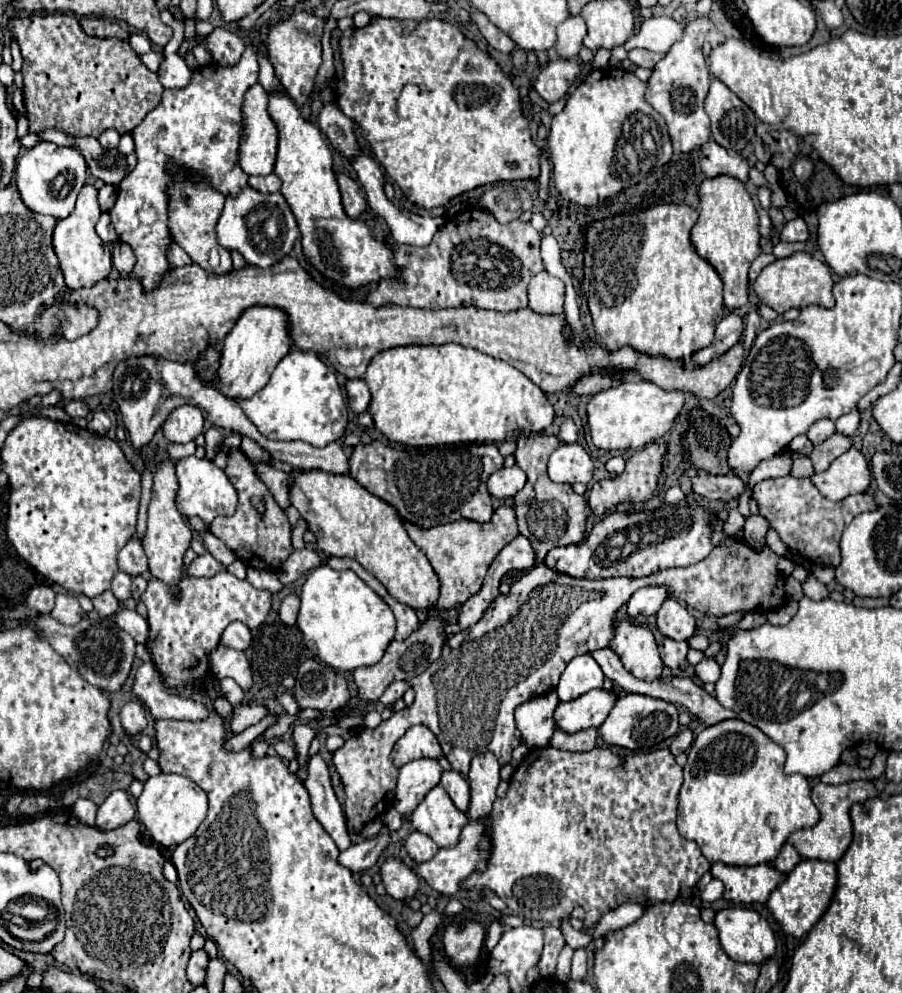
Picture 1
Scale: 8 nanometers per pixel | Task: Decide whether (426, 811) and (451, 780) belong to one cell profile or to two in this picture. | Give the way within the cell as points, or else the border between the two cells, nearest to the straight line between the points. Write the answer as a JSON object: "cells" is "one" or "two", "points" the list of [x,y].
{"cells":"two","points":[[439,785],[445,788],[455,807],[459,811],[468,814]]}

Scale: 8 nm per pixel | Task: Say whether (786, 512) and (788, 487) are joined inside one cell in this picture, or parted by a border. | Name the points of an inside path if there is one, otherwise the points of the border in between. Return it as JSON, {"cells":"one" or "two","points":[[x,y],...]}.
{"cells":"one","points":[[788,500]]}

